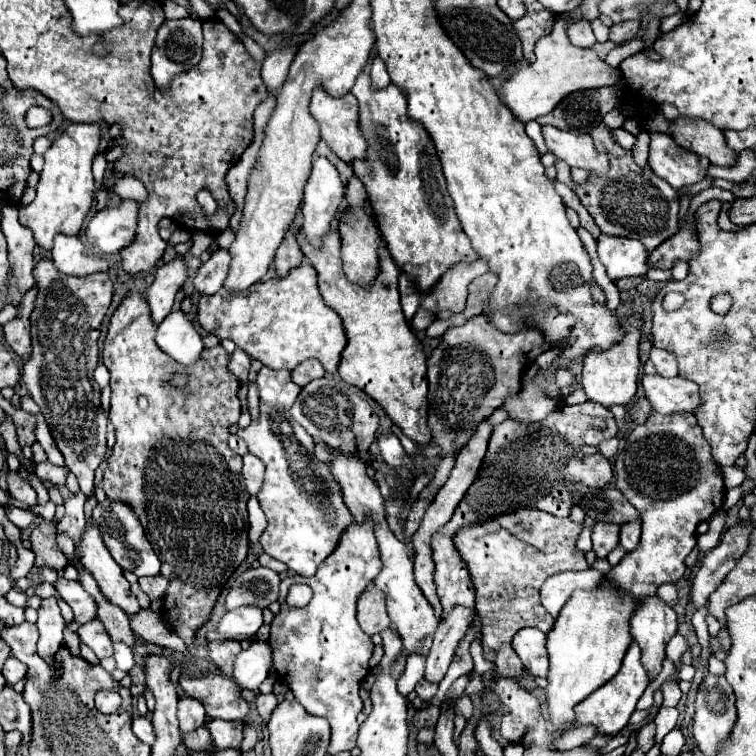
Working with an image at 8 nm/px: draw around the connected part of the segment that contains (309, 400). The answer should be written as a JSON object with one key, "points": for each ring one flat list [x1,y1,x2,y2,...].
{"points":[[325,375,305,385,291,409,291,415,309,435,313,435,315,441,325,441,329,447,345,453,369,451,379,427,379,417,359,389,345,383,337,375]]}

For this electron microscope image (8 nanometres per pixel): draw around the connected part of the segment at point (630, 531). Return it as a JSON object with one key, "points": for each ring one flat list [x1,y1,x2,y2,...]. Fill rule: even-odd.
{"points":[[629,521,629,525,621,527,621,545,625,551,631,551,637,547,641,535,641,521]]}

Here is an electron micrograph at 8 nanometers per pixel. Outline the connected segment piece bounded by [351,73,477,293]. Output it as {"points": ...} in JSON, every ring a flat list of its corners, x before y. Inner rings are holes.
{"points":[[361,73,357,77,351,93,359,101,361,131,369,143,367,159,353,161,355,175,365,183,365,189,373,201,373,209,377,211,377,217,381,223,381,233,387,243,387,251,391,253,395,265,399,267,399,271,407,273,415,281,415,285,417,285,417,289,421,289,421,293,429,293,439,283,439,277,445,271,449,271,455,263,477,261,477,253,473,253,471,241,465,237,465,233,459,225,459,219,455,215,453,201,447,193,445,177,441,171,441,163,439,163,435,145,419,123,407,119,407,99,401,93,401,89,395,87,393,83,389,87,385,87,383,91,373,91,371,77]]}

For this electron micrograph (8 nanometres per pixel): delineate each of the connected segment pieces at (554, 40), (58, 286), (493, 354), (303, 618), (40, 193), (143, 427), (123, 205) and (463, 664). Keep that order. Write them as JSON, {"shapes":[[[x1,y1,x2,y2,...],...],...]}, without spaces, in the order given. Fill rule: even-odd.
{"shapes":[[[579,8,571,13,559,15,553,31,535,43,537,61,519,69,503,85,501,95,505,97,505,103,509,105,509,109,515,113,515,117,519,121,527,123,531,119,537,119,539,115,551,113,559,105,559,101,563,97,567,97,569,93,583,91,583,89,599,89,605,85,619,83,619,71,609,67,605,61,601,61,593,49,583,49,583,47,571,45,566,28,568,28,568,22,575,22,575,17,577,17,575,14,581,14]],[[43,259,35,271,35,281,39,283,39,295,35,301,35,309,31,313,31,341,33,341,33,353,31,359,23,365,23,383,31,395,31,399,41,407,41,413,53,433,53,439,57,441,59,451,65,457,65,463,69,471,79,479,81,491,89,497,93,495,93,473,99,467,99,463,105,459,107,453,107,439,105,439,105,427,107,427,107,415,101,409,101,387,93,385,93,371,99,363,99,335,101,335,101,323,103,317,111,305,113,295,113,283,107,273,93,273,85,277,73,277,63,275,55,269,51,259]],[[485,315,469,319,463,327,451,327,443,335,443,341,427,359,429,427,433,443,443,449,443,457,453,447,459,451,479,421,501,407,505,397,521,391,522,372,535,362,541,351,549,349,549,345,551,343,545,341,537,329,501,333]],[[353,523,341,535,337,549,319,565,313,577,287,577,281,581,279,603,281,611,271,623,269,643,273,645,273,667,279,677,285,677,295,699,315,715,329,719,331,745,329,755,351,751,357,741,357,715,363,709,359,687,369,673,369,659,373,655,371,637,365,635,357,623,357,597,381,571,379,549,373,535,373,523],[293,583,305,583,313,589,307,607,289,607,285,597]],[[71,123,45,153,45,167,41,171,41,181,37,185,37,197,25,209,19,209,21,225,33,231,35,241,43,253,49,253,49,249,53,247,53,237,57,233,79,235,95,199,91,163,99,147,99,137,107,129,107,125]],[[135,291,123,299,109,323,103,363,111,373,113,395,109,419,115,425,117,443,103,475,103,489,109,499,125,501,137,513,149,543,161,559,159,575,169,579,169,587,163,597,163,609,167,613,161,613,161,619,187,645,193,645,195,633,209,621,223,585,249,551,249,521,245,507,249,493,241,475,243,461,241,455,233,453,227,445,229,425,237,423,241,415,241,405,237,399,239,381,233,377,233,373,229,373,229,353,221,345,203,349,197,363,193,363,189,369,181,369,177,361,169,359,169,355,157,347,153,339,155,331,157,327,151,319,149,305],[175,373,187,373,185,387,173,387,169,383,171,375]],[[121,199,115,207,97,213,85,231,89,243,103,255,131,245,137,235,137,211,137,201]],[[472,627,460,641,447,674,439,683,437,695,435,695,433,701,431,701,433,705,435,705,435,703,443,703,443,701,445,701,445,693,447,693,447,689,450,688,453,682,460,676,466,675,473,670,473,660,469,648,471,642,476,638,479,632,479,627]]]}

